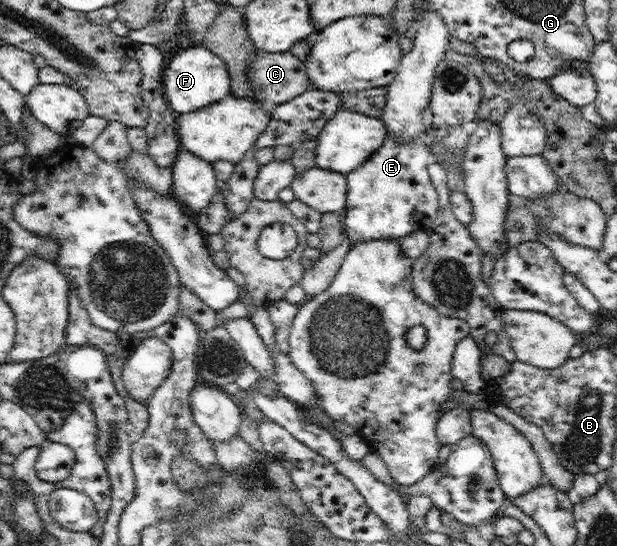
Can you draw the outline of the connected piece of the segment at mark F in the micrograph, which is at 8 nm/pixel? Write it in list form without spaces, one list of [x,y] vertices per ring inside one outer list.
[[[186,43],[171,53],[164,67],[163,86],[169,107],[179,114],[216,103],[230,93],[231,79],[224,61],[203,45]]]

